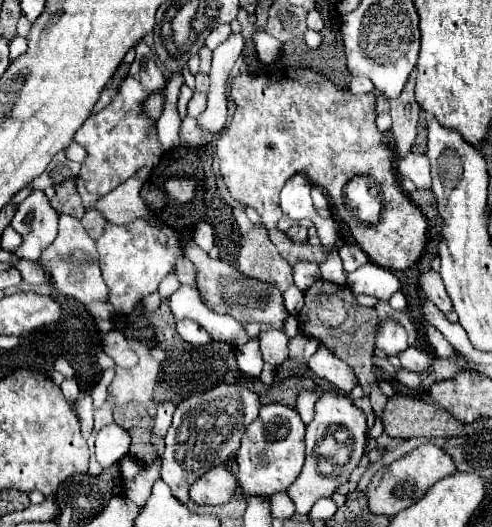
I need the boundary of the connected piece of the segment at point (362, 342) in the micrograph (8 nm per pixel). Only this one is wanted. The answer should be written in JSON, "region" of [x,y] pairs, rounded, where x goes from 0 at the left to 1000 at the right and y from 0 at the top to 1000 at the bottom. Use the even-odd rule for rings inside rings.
{"region":[[[646,529],[626,552],[622,552],[622,575],[618,586],[610,590],[610,624],[622,636],[642,639],[659,655],[675,655],[683,662],[691,681],[699,681],[724,708],[732,734],[740,746],[752,750],[756,776],[764,787],[776,784],[785,769],[785,753],[768,738],[768,696],[756,685],[760,670],[760,617],[768,609],[768,594],[760,583],[736,583],[720,571],[720,556],[711,545],[691,545],[683,537]]]}

